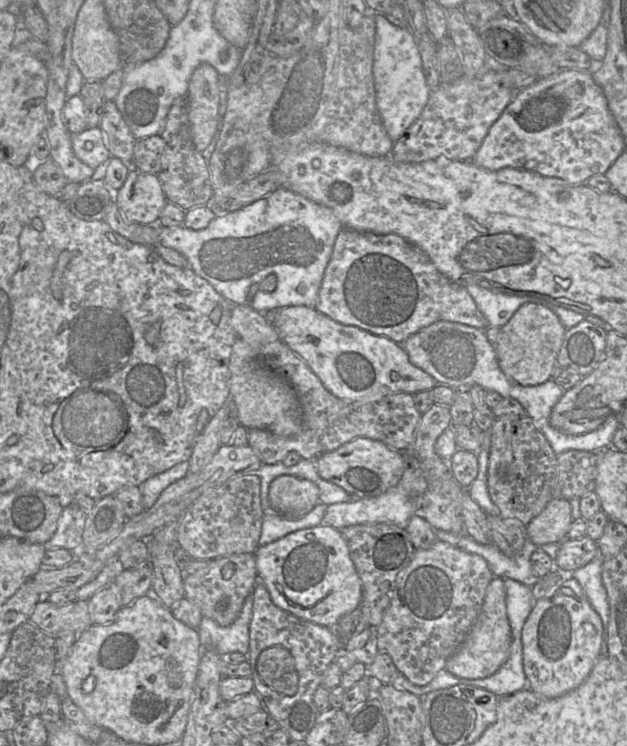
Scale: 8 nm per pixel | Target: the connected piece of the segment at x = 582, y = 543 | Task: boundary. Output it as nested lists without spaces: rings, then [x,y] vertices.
[[[587,535],[580,539],[565,539],[555,560],[555,568],[572,571],[584,567],[599,556],[598,543]]]

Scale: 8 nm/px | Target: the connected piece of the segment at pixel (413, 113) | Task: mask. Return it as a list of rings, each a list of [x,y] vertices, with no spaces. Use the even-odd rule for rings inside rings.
[[[375,13],[374,19],[373,77],[376,106],[387,134],[395,142],[419,117],[431,91],[425,78],[418,40],[411,30],[393,25],[384,14]]]

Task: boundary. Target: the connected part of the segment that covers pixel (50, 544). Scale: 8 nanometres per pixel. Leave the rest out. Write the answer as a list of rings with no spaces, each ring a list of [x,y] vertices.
[[[77,506],[63,508],[53,537],[45,544],[46,550],[67,549],[78,552],[82,547],[87,515]]]

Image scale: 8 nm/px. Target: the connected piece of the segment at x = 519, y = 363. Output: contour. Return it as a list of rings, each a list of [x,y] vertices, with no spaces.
[[[546,304],[522,305],[500,328],[495,343],[501,370],[509,380],[522,386],[535,386],[552,379],[566,331],[558,316]]]

